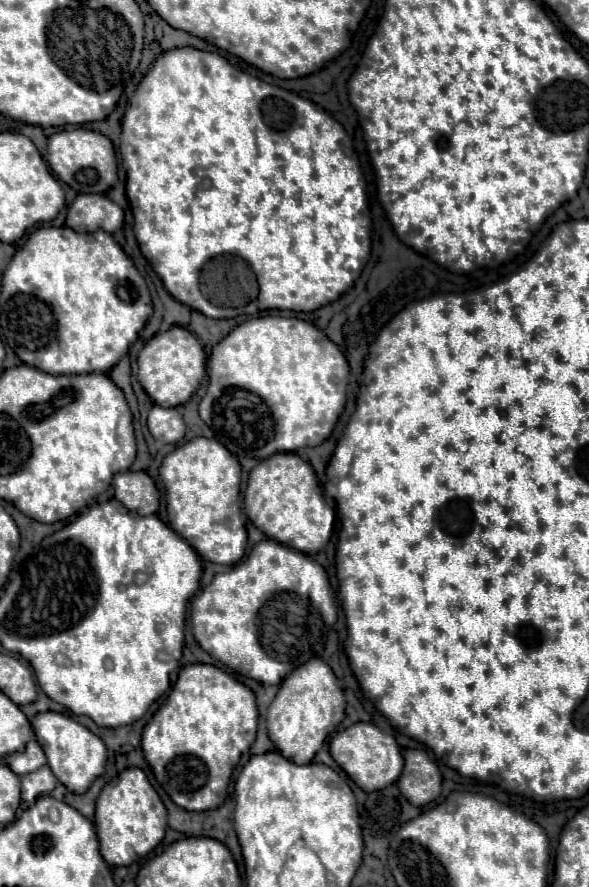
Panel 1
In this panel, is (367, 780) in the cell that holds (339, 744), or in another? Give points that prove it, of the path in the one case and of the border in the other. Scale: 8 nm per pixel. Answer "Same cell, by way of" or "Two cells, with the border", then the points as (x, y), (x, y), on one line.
Same cell, by way of (357, 751)

